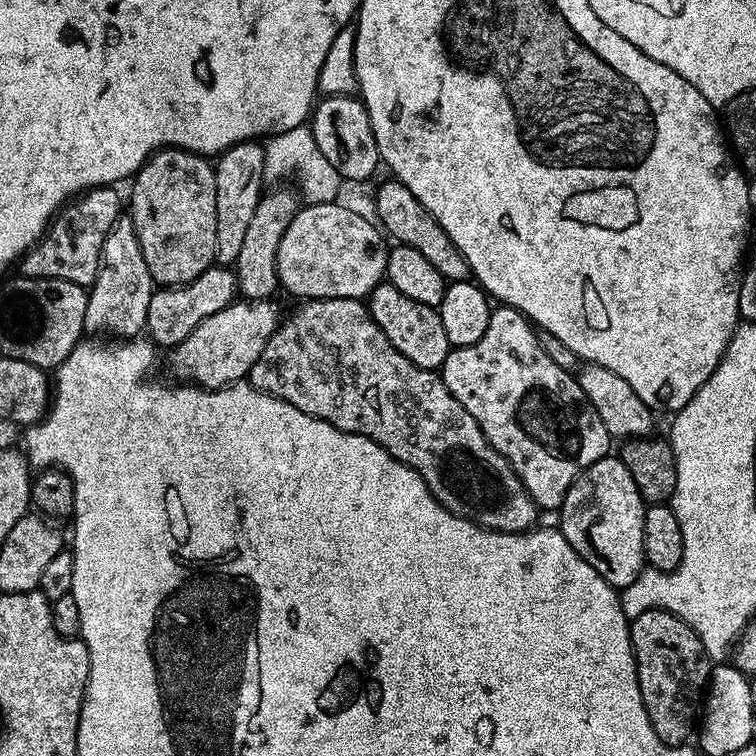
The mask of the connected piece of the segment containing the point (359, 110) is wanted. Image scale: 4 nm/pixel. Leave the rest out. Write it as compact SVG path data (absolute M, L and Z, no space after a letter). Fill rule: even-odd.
M355 95L324 96L311 113L310 127L314 142L318 142L318 150L322 150L322 158L326 158L326 162L330 162L334 170L338 170L341 181L368 180L375 174L376 167L381 167L380 151L374 130L370 126L368 112L363 100Z

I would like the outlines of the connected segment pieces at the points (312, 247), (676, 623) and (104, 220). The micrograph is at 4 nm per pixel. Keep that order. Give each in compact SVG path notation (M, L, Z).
M305 203L290 222L278 246L278 278L285 293L300 296L296 298L301 301L322 298L364 300L379 284L385 283L390 251L385 233L371 219L368 221L340 203Z
M660 608L646 610L631 617L632 653L636 659L636 677L646 706L646 714L654 726L654 734L662 738L664 744L684 746L689 743L688 735L693 735L706 699L706 689L710 683L710 661L698 634L682 618L664 612Z
M116 186L91 188L60 209L48 225L48 231L18 261L18 268L30 278L62 278L89 289L98 278L98 262L102 258L102 242L122 215L120 191Z

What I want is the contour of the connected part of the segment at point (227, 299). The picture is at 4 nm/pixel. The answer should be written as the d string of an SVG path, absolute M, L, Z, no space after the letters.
M213 266L208 268L198 278L189 284L175 286L160 286L155 289L150 298L150 310L146 310L146 336L153 340L163 350L177 348L210 314L218 314L226 306L230 306L237 299L236 274L231 267Z

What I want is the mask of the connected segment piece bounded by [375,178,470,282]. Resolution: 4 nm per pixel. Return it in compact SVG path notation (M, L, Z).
M388 178L388 181L377 190L376 216L379 227L396 244L414 246L414 250L423 254L434 266L434 270L438 270L438 274L444 276L445 281L455 282L469 279L468 263L458 250L458 246L450 242L446 230L442 230L442 226L433 218L430 210L426 210L426 206L422 206L422 202L418 202L418 198L414 198L414 194L410 194L408 187L400 180Z

